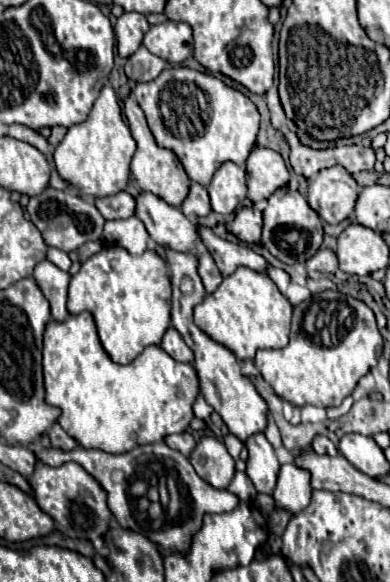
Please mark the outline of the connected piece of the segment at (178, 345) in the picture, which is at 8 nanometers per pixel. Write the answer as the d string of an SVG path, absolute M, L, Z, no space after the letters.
M169 327L161 339L161 349L165 349L175 361L183 361L183 363L193 363L193 351L189 349L189 345L183 341L183 337L179 335L179 331L175 327Z

